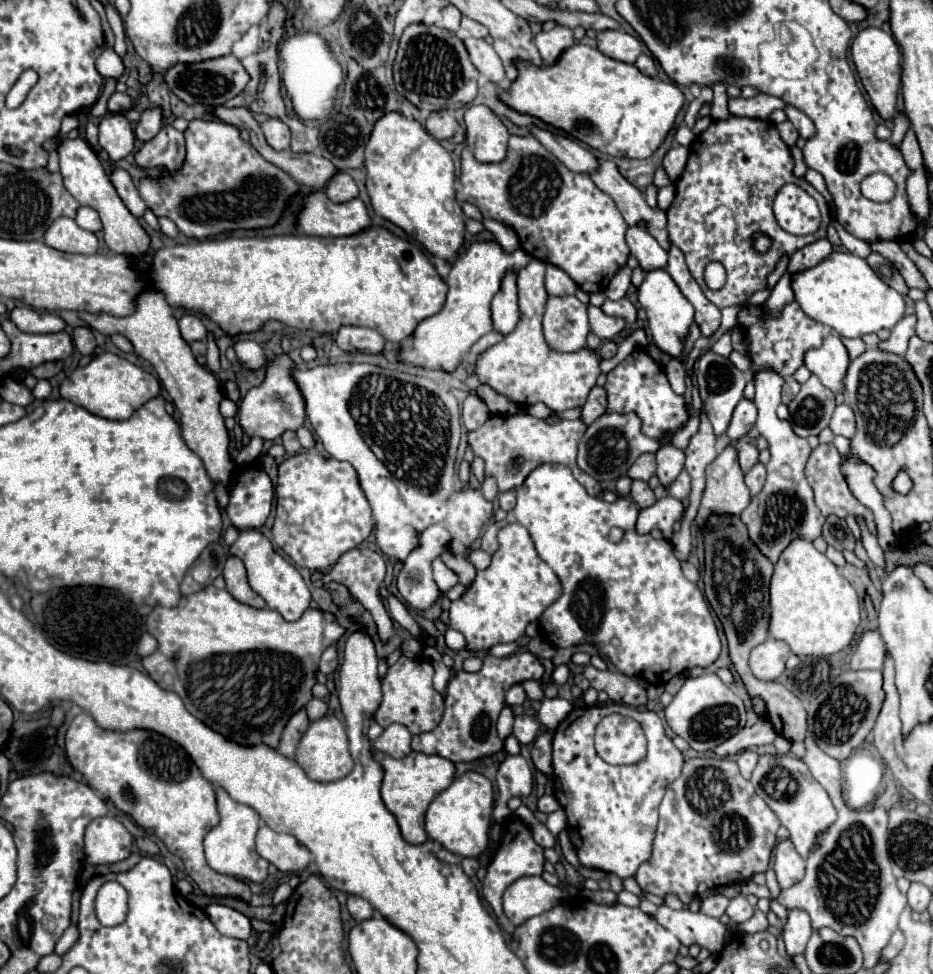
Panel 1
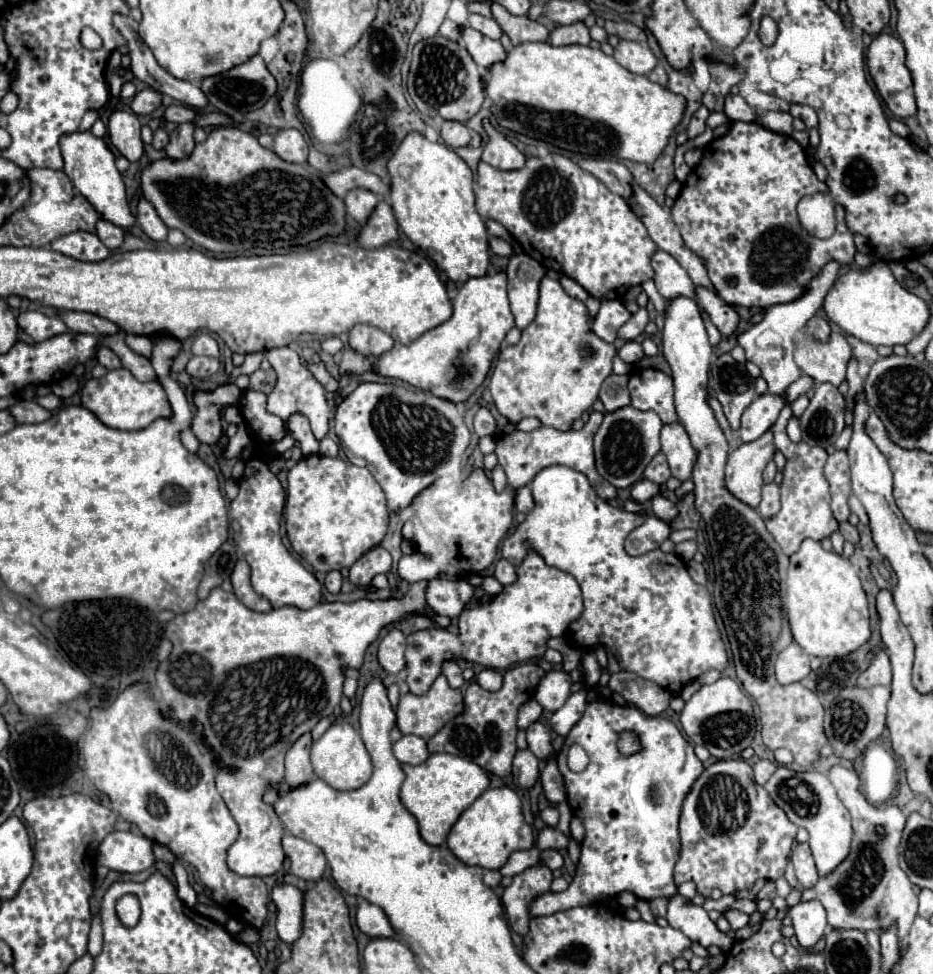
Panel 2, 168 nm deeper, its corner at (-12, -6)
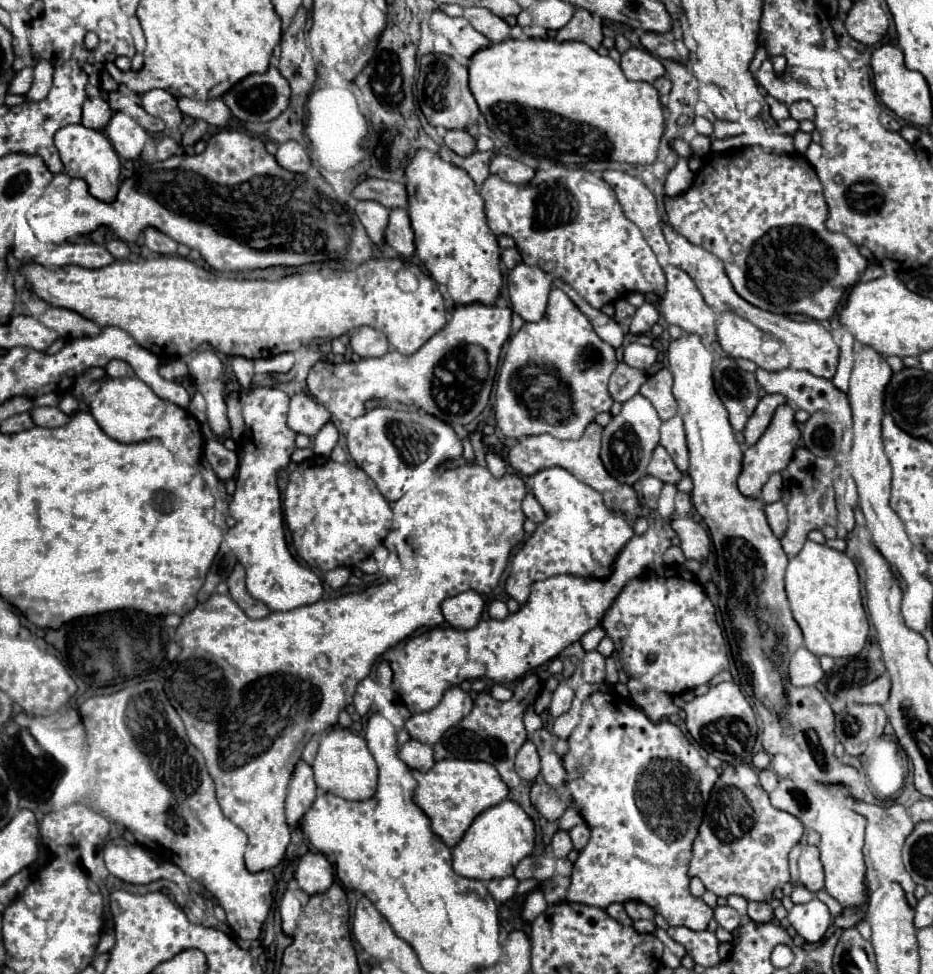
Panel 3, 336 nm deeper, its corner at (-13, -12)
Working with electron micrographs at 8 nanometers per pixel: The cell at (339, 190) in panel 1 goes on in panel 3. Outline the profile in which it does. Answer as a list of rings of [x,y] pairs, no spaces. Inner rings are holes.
[[[360,200],[356,204],[356,216],[360,224],[366,228],[366,234],[370,236],[370,240],[382,244],[382,232],[388,220],[388,208],[372,200]]]

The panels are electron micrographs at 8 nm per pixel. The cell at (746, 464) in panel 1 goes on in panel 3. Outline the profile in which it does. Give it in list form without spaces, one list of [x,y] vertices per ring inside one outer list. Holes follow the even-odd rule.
[[[776,472],[776,474],[772,474],[770,480],[766,482],[764,492],[762,492],[762,498],[764,498],[766,502],[778,500],[778,498],[780,498],[780,488],[782,488],[782,476],[780,476],[780,472]]]

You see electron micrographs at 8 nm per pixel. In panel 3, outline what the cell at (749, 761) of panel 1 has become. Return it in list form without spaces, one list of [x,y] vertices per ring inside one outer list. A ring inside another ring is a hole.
[[[764,768],[764,770],[758,770],[758,776],[760,776],[760,784],[766,792],[774,790],[776,782],[778,782],[778,774],[772,770],[772,768]]]

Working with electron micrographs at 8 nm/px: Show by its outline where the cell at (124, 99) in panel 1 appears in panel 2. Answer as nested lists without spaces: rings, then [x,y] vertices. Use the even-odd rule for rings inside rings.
[[[145,88],[141,90],[133,102],[131,102],[131,110],[135,114],[151,114],[155,108],[159,108],[163,102],[163,94],[155,88]]]

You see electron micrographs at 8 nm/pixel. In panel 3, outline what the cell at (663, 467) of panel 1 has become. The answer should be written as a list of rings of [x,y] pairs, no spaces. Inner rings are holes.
[[[674,416],[674,418],[666,420],[666,422],[662,424],[660,434],[662,434],[660,446],[670,454],[670,458],[672,458],[674,464],[676,464],[676,468],[678,468],[682,474],[688,474],[690,454],[688,454],[686,436],[684,436],[684,428],[682,428],[680,416]]]

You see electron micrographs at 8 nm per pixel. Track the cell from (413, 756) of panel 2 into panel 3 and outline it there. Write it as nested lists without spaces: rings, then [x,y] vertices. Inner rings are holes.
[[[408,740],[404,746],[398,750],[398,758],[416,770],[430,770],[434,766],[434,752],[430,744],[418,742],[418,740]]]

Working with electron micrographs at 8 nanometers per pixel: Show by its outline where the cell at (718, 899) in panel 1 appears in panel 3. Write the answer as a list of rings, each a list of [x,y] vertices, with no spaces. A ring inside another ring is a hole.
[[[748,902],[748,916],[754,922],[766,922],[772,918],[772,908],[768,902]]]

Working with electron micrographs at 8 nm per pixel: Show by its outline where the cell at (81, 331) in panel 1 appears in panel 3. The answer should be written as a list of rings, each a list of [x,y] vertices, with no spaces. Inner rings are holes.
[[[110,360],[108,364],[106,364],[106,374],[110,376],[110,378],[120,378],[120,376],[132,376],[132,370],[130,370],[130,366],[126,364],[126,362],[122,362],[122,360]]]

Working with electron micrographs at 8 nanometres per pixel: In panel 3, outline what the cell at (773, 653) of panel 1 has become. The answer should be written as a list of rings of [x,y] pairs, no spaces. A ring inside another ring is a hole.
[[[798,648],[788,662],[788,678],[792,686],[814,686],[824,676],[818,658],[806,648]]]

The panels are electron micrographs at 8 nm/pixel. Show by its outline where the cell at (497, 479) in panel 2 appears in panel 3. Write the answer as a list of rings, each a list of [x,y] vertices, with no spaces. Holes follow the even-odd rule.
[[[488,454],[488,470],[494,478],[502,478],[506,474],[506,462],[494,454]]]

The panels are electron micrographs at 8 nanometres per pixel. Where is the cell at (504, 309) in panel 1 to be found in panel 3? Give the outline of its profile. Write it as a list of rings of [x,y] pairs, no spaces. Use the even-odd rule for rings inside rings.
[[[524,262],[516,264],[508,274],[508,292],[516,316],[524,322],[542,320],[550,286],[552,276],[538,266],[528,266]]]

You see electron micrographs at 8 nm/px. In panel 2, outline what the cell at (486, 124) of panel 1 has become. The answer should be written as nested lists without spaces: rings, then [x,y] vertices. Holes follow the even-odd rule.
[[[485,120],[485,130],[489,134],[489,142],[485,144],[483,150],[483,158],[481,158],[483,162],[499,170],[519,170],[521,166],[525,166],[525,156],[505,136],[501,136],[489,124],[489,120]]]

